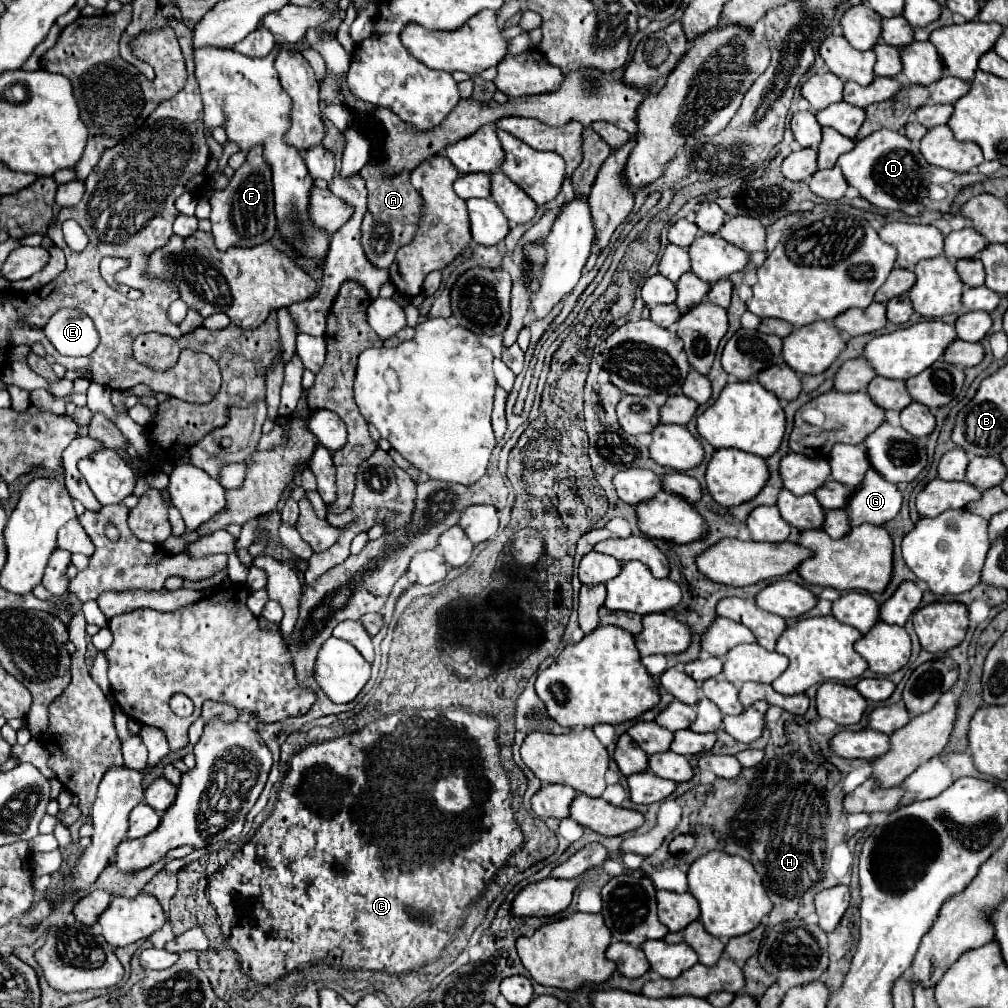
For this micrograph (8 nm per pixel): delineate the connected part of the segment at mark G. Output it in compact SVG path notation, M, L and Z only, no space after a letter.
M870 468L862 480L862 484L852 492L850 500L846 502L844 510L850 518L850 526L860 524L874 524L882 526L884 522L892 520L902 504L902 492L882 480L874 468Z

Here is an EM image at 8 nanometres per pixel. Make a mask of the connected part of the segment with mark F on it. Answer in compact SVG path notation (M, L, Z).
M252 148L246 154L246 162L234 172L226 190L210 196L210 222L212 234L218 250L228 250L230 246L256 246L268 242L276 232L276 216L274 216L274 198L272 198L272 180L270 168L262 160L262 148Z

